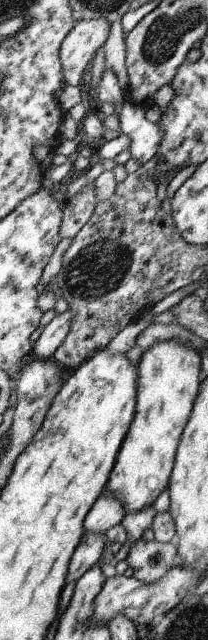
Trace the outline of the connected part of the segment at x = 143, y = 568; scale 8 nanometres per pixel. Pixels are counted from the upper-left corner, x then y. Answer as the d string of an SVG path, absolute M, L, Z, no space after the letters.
M139 539L130 547L127 561L134 570L134 577L145 583L153 583L172 568L172 558L176 554L177 548L172 543Z

